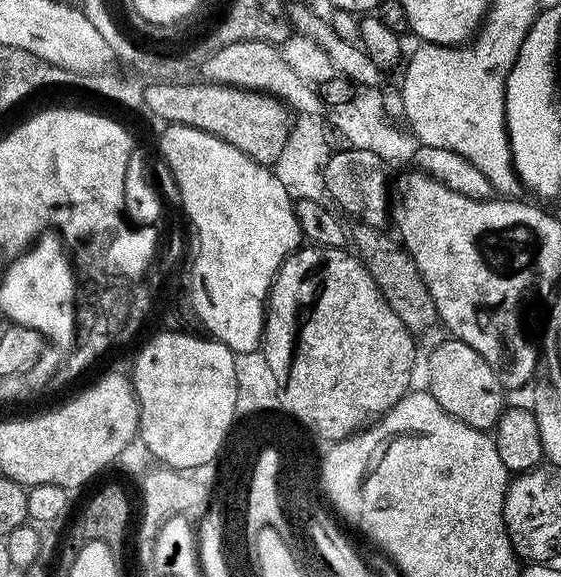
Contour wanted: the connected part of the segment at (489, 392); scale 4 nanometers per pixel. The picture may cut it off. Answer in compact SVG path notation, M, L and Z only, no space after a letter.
M452 336L446 339L429 354L427 389L448 414L455 416L455 420L476 430L492 431L507 406L507 394L501 381L495 376L491 364L487 364L487 360L483 360L483 356L479 356L471 344L463 344Z

